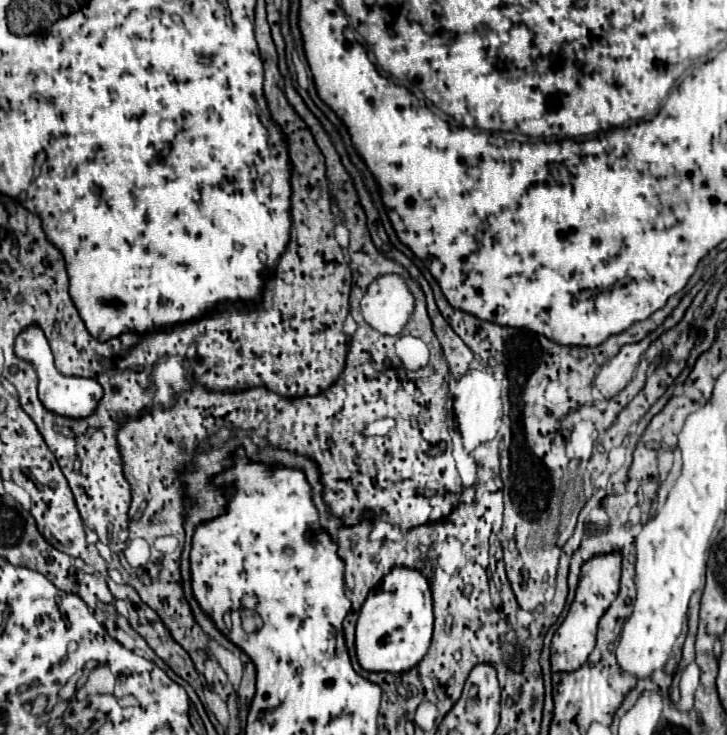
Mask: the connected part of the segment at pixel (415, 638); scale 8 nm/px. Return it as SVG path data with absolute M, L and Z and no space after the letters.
M393 568L375 586L357 620L357 660L367 672L405 672L417 666L429 650L433 634L433 600L431 588L419 570Z

